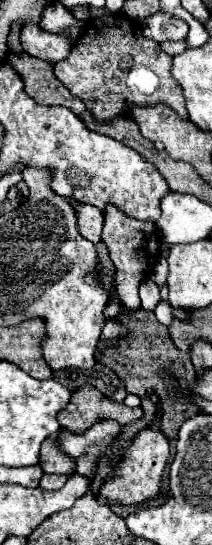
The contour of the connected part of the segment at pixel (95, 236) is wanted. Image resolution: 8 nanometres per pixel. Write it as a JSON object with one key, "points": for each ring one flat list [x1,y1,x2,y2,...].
{"points":[[74,202,74,208,76,208,76,214,78,214,78,230,80,234,98,244,100,242,100,236,102,236,102,212,94,206,88,206,88,204,80,204,80,202]]}

